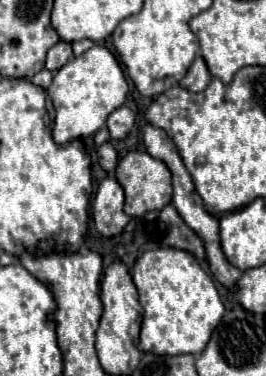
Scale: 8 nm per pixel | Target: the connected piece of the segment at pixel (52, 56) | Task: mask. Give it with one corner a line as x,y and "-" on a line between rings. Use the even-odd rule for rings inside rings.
58,42
54,44
50,50
48,50
48,56
46,56
46,68
50,72
56,72
60,70
68,60
72,58
72,48
68,42

